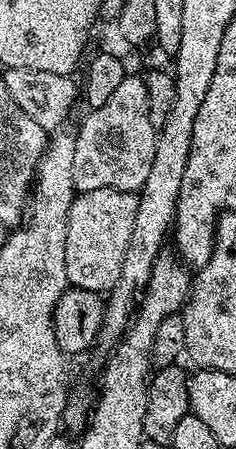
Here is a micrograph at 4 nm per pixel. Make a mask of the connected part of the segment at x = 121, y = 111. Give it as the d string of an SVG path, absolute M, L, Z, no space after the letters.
M125 75L121 85L102 107L88 109L80 133L75 134L74 183L77 193L102 187L136 193L150 175L158 128L150 121L150 95L143 76Z

